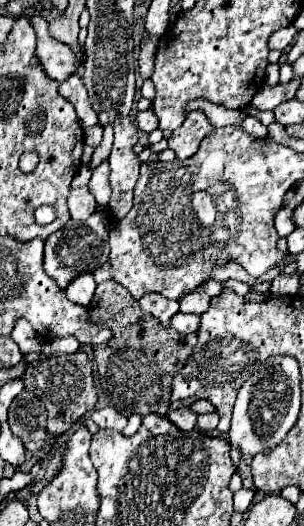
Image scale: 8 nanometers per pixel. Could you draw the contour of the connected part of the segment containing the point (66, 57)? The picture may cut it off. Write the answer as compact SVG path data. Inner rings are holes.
M31 16L29 22L37 32L37 50L35 52L37 52L37 60L43 68L43 72L57 82L63 80L63 76L75 74L77 62L75 62L71 48L61 44L55 38L51 38L47 20L43 16Z

